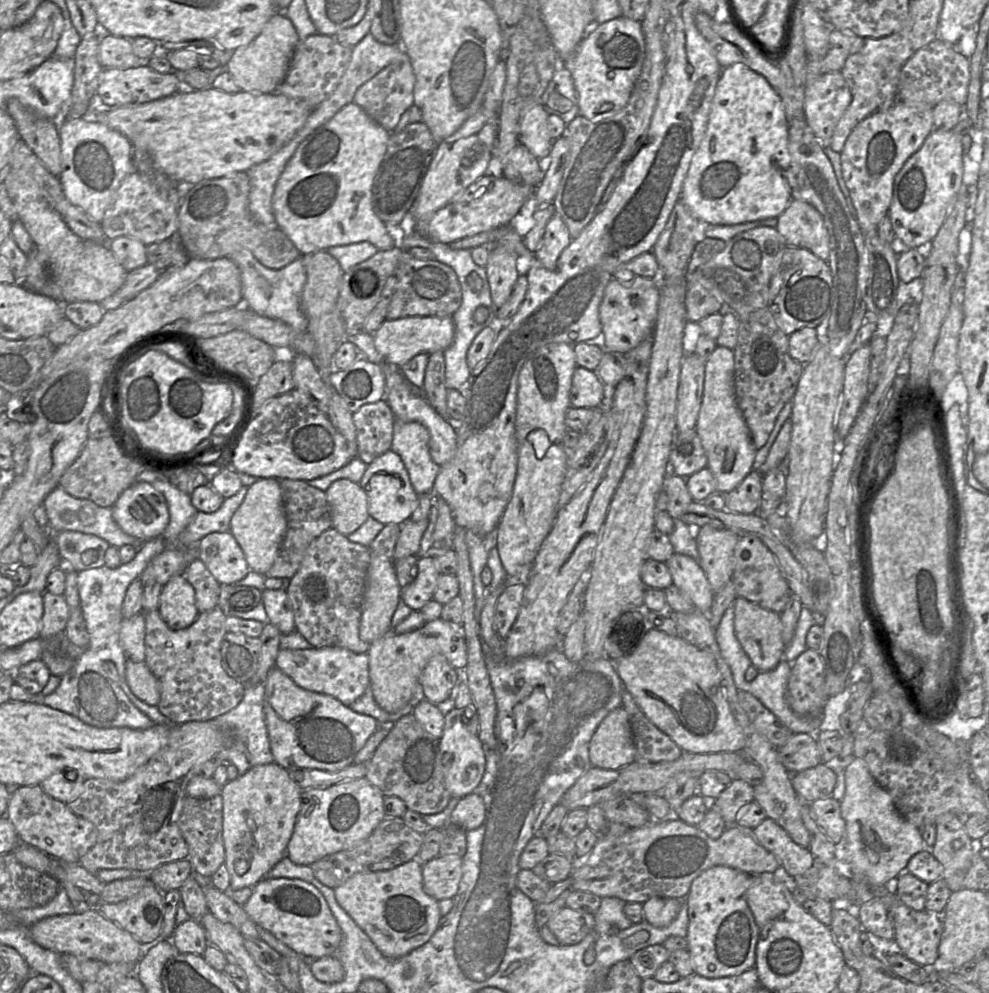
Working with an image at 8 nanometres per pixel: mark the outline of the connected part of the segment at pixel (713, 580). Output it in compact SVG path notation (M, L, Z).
M710 525L696 530L698 562L714 594L732 579L734 548L738 539L739 536L731 530L716 529Z

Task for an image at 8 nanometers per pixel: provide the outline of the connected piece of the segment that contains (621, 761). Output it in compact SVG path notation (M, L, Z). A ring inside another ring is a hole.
M623 706L612 710L599 724L589 746L593 767L619 769L635 761L636 747L629 716Z

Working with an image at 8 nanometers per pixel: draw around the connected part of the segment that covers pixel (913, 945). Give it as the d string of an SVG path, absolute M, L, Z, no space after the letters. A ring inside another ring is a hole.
M895 892L890 915L899 951L922 967L931 966L939 956L943 932L941 915L927 910L913 910L905 906Z

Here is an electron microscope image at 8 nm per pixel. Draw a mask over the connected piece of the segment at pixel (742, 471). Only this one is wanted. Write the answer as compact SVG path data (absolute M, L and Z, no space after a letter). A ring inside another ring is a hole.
M717 346L706 359L704 389L697 416L695 432L707 456L707 467L716 480L716 492L728 493L735 489L752 471L756 448L738 407L734 386L734 351Z

